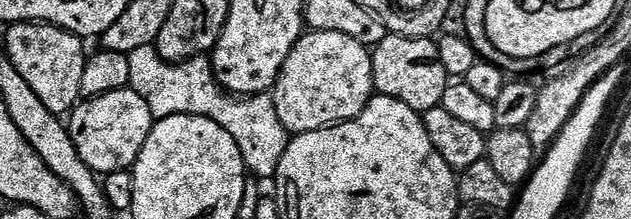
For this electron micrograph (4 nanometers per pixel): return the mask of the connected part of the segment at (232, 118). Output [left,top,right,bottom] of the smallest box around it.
[128,46,290,179]

